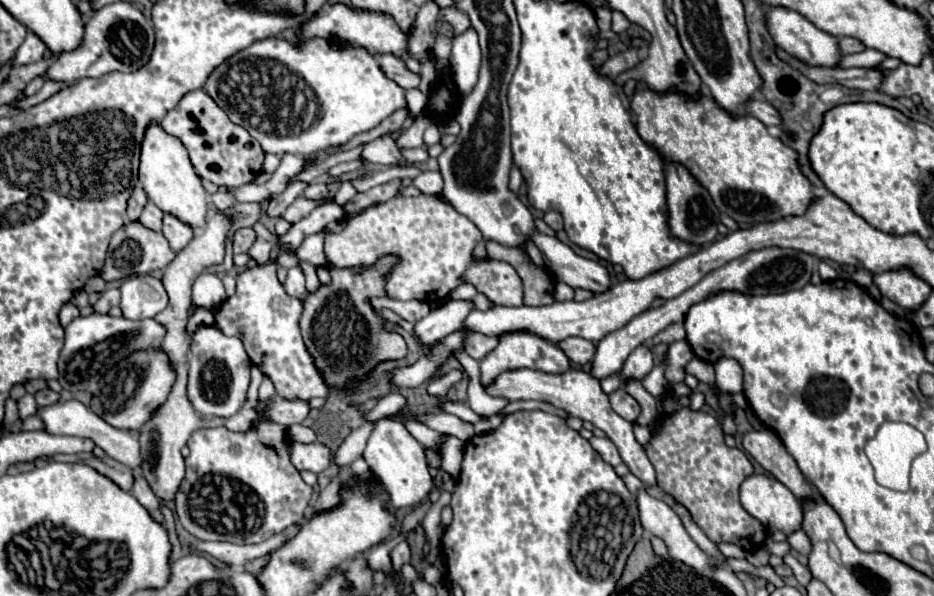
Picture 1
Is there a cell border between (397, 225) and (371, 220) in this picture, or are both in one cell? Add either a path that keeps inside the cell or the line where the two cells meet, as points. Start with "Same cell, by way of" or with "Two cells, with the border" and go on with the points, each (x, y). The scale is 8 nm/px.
Same cell, by way of (384, 224)

